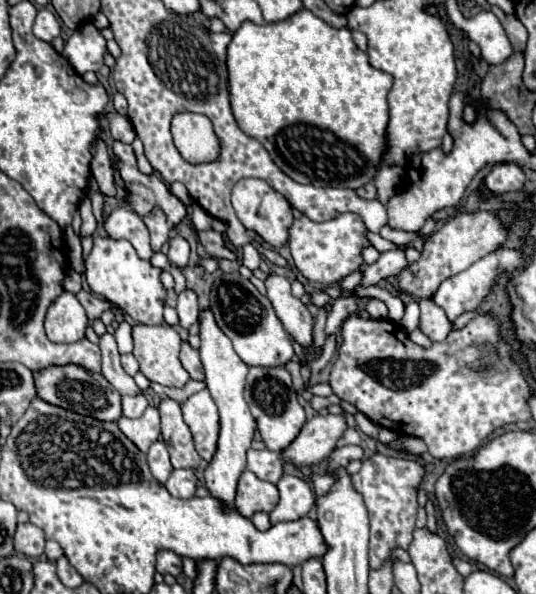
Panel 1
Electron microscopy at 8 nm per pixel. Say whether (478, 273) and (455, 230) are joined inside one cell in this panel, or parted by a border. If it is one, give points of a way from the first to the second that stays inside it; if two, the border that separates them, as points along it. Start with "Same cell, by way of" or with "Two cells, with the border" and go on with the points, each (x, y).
Two cells, with the border (432, 298), (436, 294), (438, 287), (446, 279), (458, 275), (458, 273), (468, 269), (476, 261), (483, 259), (486, 255), (500, 248)

